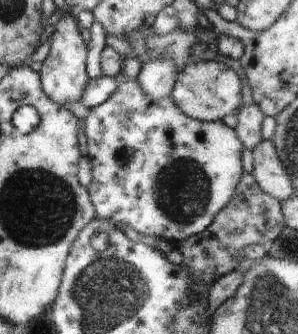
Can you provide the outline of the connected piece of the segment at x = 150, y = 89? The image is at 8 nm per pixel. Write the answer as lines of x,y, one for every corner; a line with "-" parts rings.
152,58
141,64
137,76
142,92
156,100
170,97
176,79
176,64
172,60
162,60
162,58

